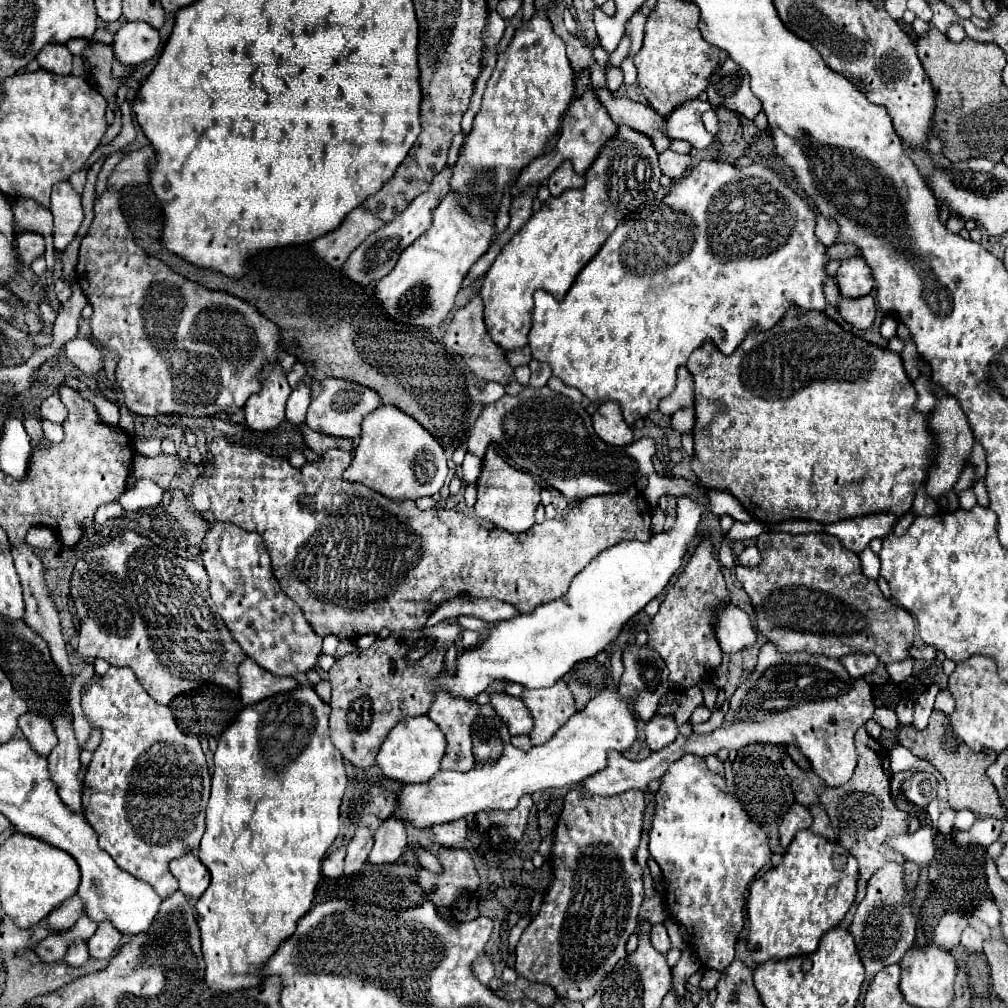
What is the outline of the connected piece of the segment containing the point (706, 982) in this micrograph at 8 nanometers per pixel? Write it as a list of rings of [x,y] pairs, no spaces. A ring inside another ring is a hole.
[[[700,969],[702,973],[702,981],[700,987],[706,991],[712,991],[716,987],[716,983],[720,981],[720,971],[712,971],[712,969]]]

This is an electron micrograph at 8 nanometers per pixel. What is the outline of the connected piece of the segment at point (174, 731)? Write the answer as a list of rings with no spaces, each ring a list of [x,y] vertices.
[[[110,667],[110,671],[82,695],[82,707],[92,725],[102,731],[102,743],[94,751],[84,779],[84,815],[96,829],[100,847],[116,861],[116,865],[152,885],[152,889],[166,899],[178,891],[178,881],[168,871],[168,863],[186,855],[188,849],[198,849],[206,829],[204,809],[210,797],[210,775],[200,741],[178,729],[172,711],[166,705],[156,703],[128,667]]]

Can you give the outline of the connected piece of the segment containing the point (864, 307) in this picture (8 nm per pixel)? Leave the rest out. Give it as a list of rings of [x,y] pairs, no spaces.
[[[866,295],[866,297],[854,299],[854,301],[842,299],[840,301],[840,315],[842,315],[842,319],[846,323],[850,323],[856,329],[868,329],[868,327],[872,327],[874,317],[876,317],[874,297]]]

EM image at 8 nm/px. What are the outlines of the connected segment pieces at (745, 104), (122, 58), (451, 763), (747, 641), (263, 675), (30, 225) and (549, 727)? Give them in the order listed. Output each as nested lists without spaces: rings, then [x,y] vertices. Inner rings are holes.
[[[726,59],[726,63],[710,77],[706,93],[712,107],[724,105],[746,119],[754,119],[762,111],[760,99],[750,91],[748,71],[744,71],[732,59]]]
[[[124,23],[114,35],[114,59],[124,65],[138,65],[156,55],[158,31],[148,23]]]
[[[448,693],[436,695],[428,711],[428,717],[440,727],[448,741],[448,749],[440,769],[470,771],[476,765],[472,753],[472,721],[478,715],[478,709],[478,703],[448,697]]]
[[[722,605],[716,609],[716,637],[724,653],[738,653],[756,645],[756,629],[746,611],[736,605]]]
[[[246,659],[240,669],[240,697],[244,705],[252,705],[252,703],[260,703],[262,699],[282,693],[282,691],[292,691],[298,689],[300,683],[292,677],[276,677],[272,673],[268,673],[266,669],[260,669],[260,665],[256,665],[256,661]]]
[[[16,199],[14,207],[14,227],[18,229],[38,229],[38,233],[45,240],[45,259],[47,270],[54,271],[54,246],[53,246],[53,216],[48,209],[36,205],[32,199]]]
[[[562,679],[556,681],[556,685],[548,687],[548,689],[524,689],[522,701],[524,701],[524,705],[530,709],[530,713],[534,717],[534,731],[530,733],[530,739],[532,739],[534,745],[546,743],[576,713],[574,697],[572,697],[568,685]]]

